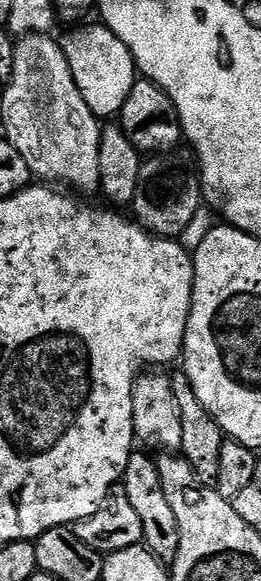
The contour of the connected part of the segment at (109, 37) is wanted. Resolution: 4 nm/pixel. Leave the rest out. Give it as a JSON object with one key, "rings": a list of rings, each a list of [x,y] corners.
{"rings":[[[89,23],[70,27],[73,29],[66,34],[65,40],[60,41],[61,49],[67,58],[67,66],[71,66],[71,78],[75,78],[79,94],[83,94],[83,102],[91,106],[98,118],[113,118],[120,113],[121,107],[137,84],[137,64],[133,61],[131,50],[127,50],[125,43],[106,28],[104,23]]]}

